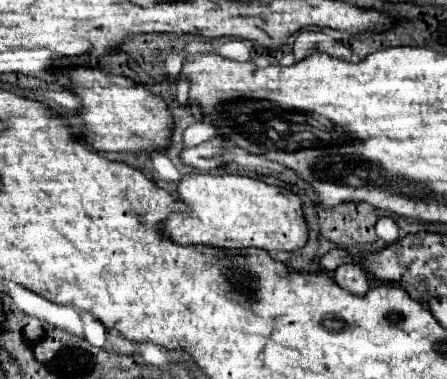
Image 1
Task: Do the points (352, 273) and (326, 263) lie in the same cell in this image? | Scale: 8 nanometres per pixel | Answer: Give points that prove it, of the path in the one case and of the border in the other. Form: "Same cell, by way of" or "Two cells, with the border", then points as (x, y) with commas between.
Two cells, with the border (332, 274), (334, 273), (334, 270), (337, 270), (341, 265), (353, 263), (355, 261)

